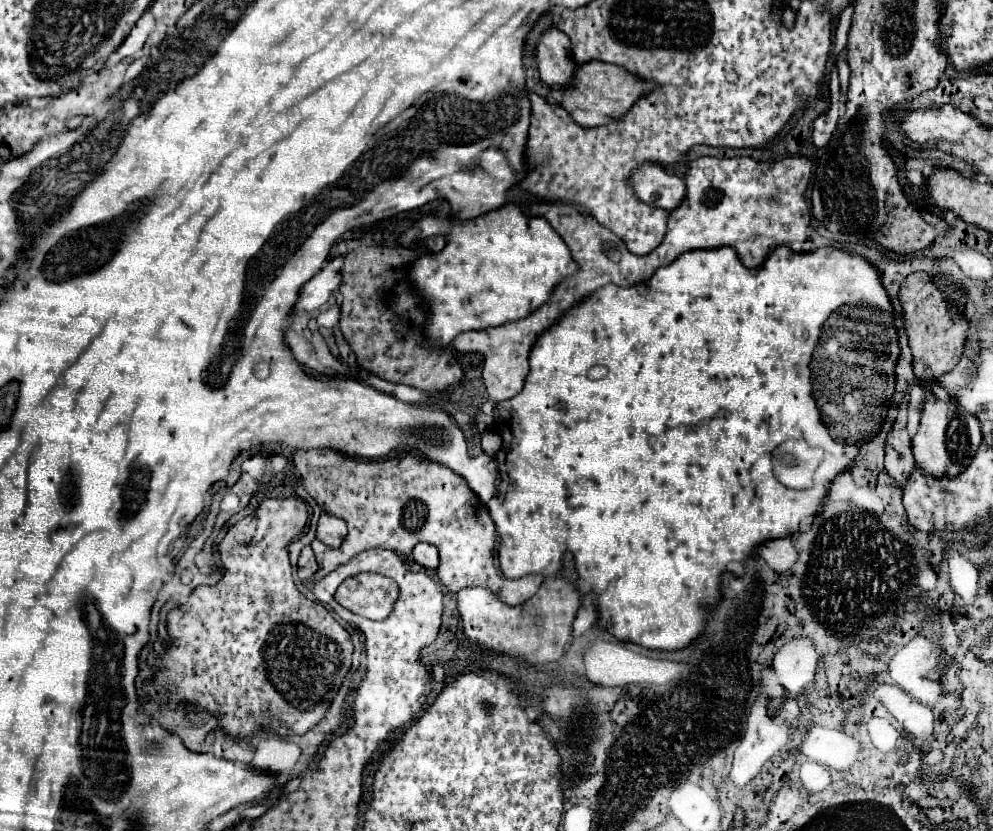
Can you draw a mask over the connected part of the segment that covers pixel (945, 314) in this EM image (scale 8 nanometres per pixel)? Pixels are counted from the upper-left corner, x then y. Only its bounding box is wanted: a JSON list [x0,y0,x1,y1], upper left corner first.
[899,272,969,382]

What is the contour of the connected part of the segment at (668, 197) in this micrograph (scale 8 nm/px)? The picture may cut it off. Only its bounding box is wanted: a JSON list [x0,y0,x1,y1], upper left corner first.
[631,166,687,210]

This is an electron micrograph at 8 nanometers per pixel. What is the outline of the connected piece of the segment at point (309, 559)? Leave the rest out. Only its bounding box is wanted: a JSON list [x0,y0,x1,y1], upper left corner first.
[297,552,317,580]

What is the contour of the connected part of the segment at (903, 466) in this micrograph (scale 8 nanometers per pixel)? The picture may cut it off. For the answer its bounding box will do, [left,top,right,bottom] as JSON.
[885,393,915,490]

